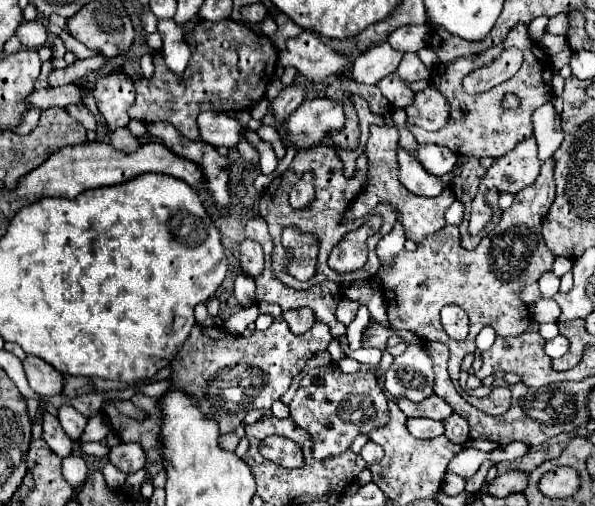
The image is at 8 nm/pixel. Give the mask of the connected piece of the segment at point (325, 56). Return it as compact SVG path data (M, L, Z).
M303 30L287 42L285 50L279 52L279 64L297 68L297 72L311 82L321 82L331 74L351 70L349 58L333 52L309 30Z

